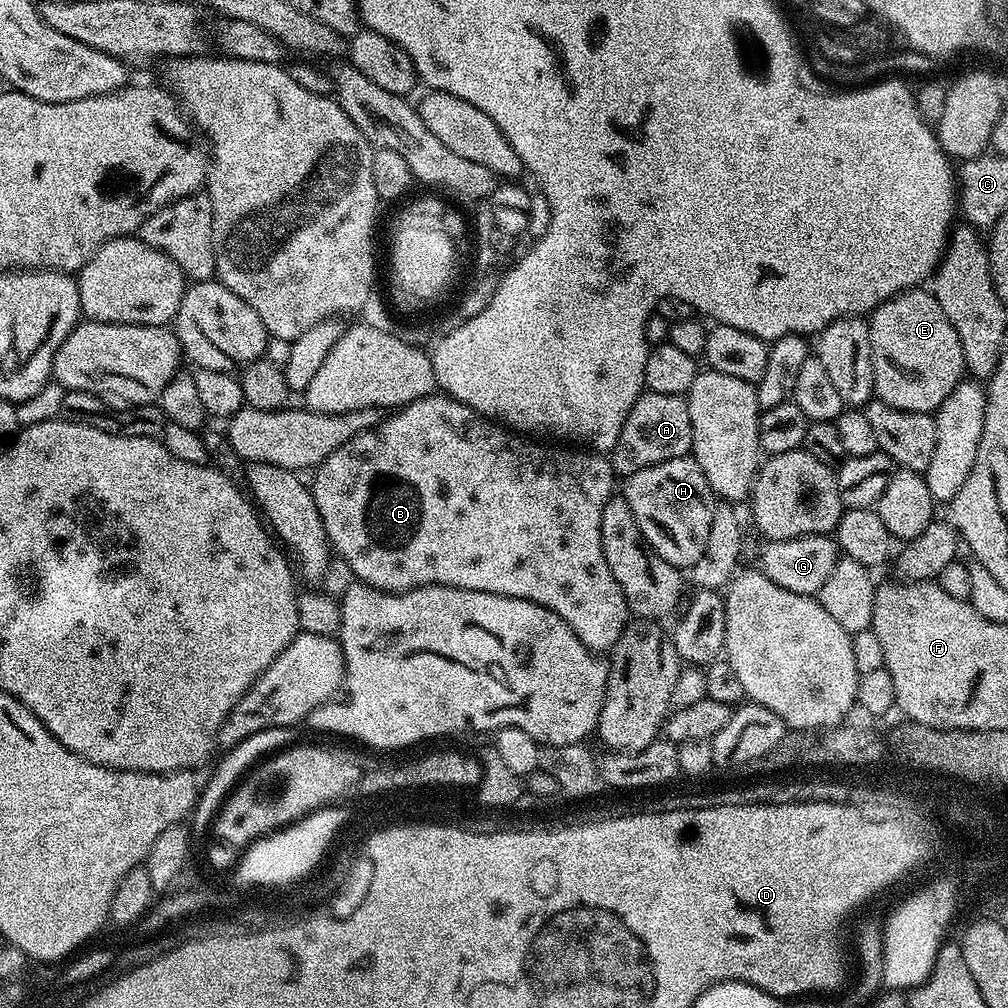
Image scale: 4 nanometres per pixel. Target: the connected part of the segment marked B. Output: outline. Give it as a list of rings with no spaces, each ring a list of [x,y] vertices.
[[[447,394],[424,396],[403,405],[399,410],[385,415],[375,428],[354,437],[346,446],[334,450],[330,458],[315,469],[316,481],[311,481],[312,497],[318,506],[318,514],[324,523],[328,542],[335,555],[348,563],[355,579],[361,584],[377,588],[379,592],[395,594],[409,592],[412,588],[422,588],[426,584],[445,584],[448,588],[465,588],[479,592],[493,592],[499,596],[513,596],[549,608],[591,652],[607,653],[618,642],[624,629],[630,623],[628,603],[622,594],[622,586],[614,582],[610,566],[606,566],[606,554],[602,554],[602,510],[614,495],[612,476],[614,469],[607,455],[591,450],[577,450],[572,446],[549,446],[544,442],[527,444],[523,435],[509,430],[480,416],[462,402],[453,400]]]

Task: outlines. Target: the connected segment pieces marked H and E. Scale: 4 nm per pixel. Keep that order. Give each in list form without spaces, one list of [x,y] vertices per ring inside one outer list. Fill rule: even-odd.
[[[691,455],[679,456],[666,462],[658,462],[658,466],[646,466],[646,470],[638,470],[623,477],[622,483],[624,501],[630,506],[634,522],[638,522],[638,530],[642,530],[646,542],[675,568],[691,570],[694,562],[702,558],[702,550],[706,550],[706,538],[710,538],[714,507],[714,493],[710,482],[706,482],[706,474],[702,474],[702,466],[698,466],[698,462]]]
[[[923,287],[899,292],[871,312],[868,329],[875,399],[898,410],[935,413],[966,372],[958,330],[954,330],[936,297]]]

